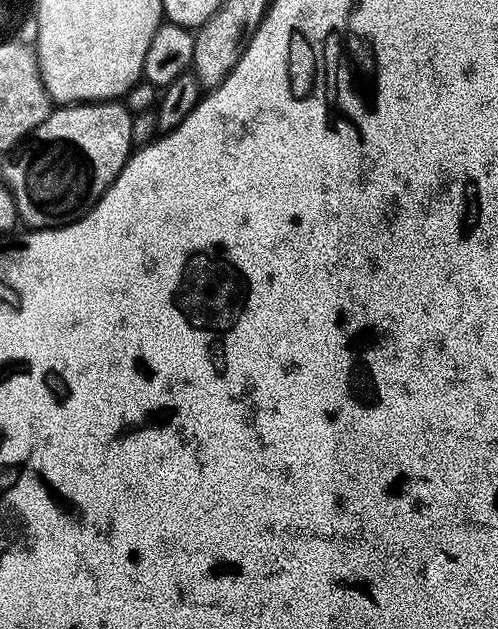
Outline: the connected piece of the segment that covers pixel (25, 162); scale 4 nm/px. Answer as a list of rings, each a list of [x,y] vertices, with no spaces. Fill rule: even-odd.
[[[98,100],[95,104],[53,107],[46,122],[35,128],[27,143],[19,149],[20,157],[5,166],[2,182],[10,190],[10,194],[14,194],[18,214],[25,225],[29,224],[29,229],[60,228],[63,224],[79,220],[100,201],[104,191],[116,181],[116,176],[123,170],[124,163],[134,151],[133,113],[127,112],[122,105],[123,103],[115,100]]]

